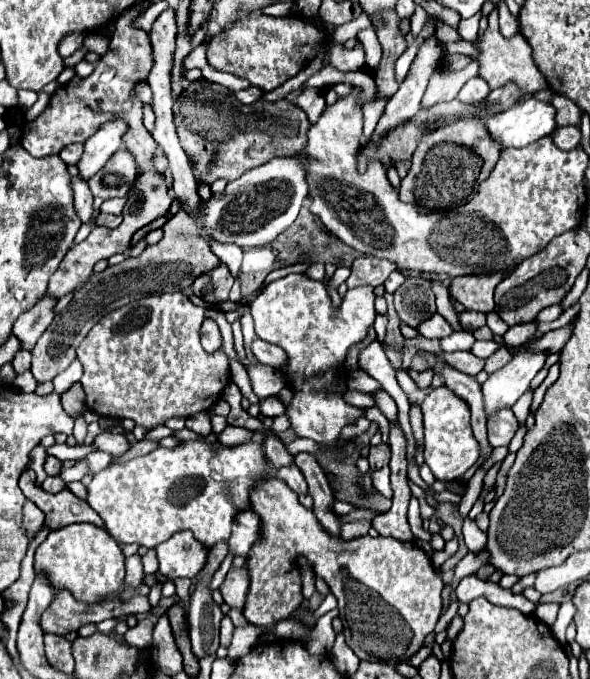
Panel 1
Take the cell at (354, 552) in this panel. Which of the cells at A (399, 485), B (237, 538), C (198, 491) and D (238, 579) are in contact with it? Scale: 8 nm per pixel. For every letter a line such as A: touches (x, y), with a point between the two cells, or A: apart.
A: touches (396, 538)
B: touches (260, 531)
C: touches (256, 489)
D: touches (249, 586)

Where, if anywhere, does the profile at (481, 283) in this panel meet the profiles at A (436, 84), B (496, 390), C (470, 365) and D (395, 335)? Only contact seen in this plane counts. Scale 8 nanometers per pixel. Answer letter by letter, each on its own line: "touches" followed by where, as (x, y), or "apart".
A: apart
B: apart
C: apart
D: apart

